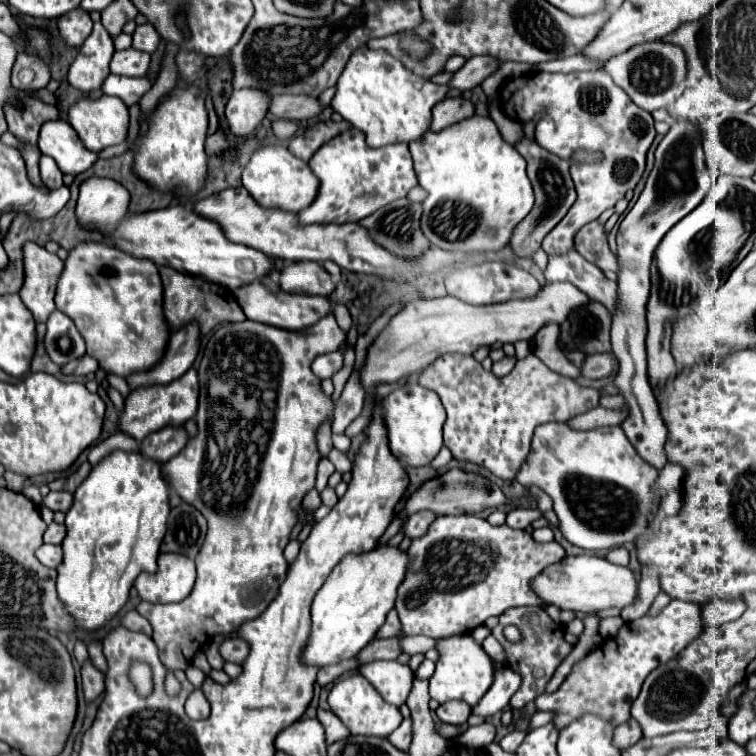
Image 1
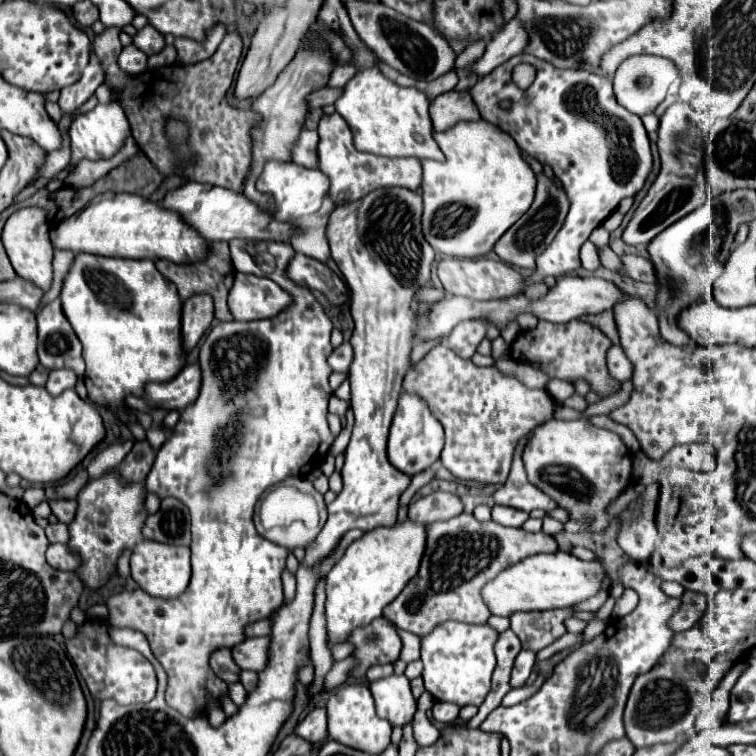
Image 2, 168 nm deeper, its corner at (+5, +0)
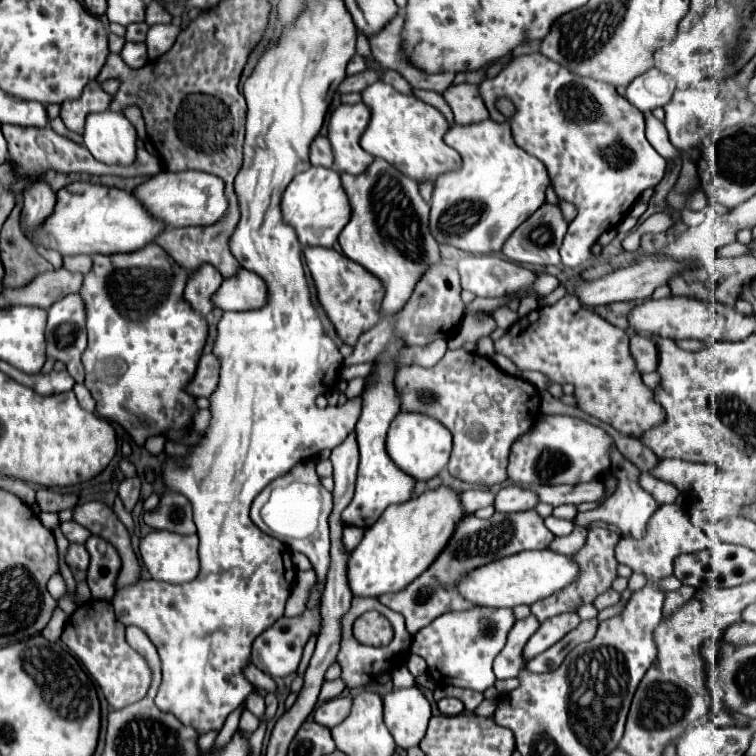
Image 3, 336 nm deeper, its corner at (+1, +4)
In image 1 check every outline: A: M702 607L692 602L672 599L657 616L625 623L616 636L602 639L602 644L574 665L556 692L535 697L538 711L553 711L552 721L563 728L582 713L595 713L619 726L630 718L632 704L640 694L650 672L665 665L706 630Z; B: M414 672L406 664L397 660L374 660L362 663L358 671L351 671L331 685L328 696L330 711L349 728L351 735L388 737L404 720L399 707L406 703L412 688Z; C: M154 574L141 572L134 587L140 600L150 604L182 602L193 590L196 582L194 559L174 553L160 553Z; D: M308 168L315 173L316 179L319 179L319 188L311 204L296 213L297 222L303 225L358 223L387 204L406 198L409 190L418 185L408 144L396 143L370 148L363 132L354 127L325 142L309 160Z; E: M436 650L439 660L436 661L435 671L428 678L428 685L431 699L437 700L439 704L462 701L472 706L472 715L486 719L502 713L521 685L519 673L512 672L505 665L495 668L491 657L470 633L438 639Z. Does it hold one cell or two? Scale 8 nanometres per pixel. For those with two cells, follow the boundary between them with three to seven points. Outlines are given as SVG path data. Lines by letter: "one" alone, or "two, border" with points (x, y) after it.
A: one
B: two, border (357, 671), (382, 697), (398, 707)
C: one
D: one
E: two, border (495, 668), (490, 686), (472, 706)

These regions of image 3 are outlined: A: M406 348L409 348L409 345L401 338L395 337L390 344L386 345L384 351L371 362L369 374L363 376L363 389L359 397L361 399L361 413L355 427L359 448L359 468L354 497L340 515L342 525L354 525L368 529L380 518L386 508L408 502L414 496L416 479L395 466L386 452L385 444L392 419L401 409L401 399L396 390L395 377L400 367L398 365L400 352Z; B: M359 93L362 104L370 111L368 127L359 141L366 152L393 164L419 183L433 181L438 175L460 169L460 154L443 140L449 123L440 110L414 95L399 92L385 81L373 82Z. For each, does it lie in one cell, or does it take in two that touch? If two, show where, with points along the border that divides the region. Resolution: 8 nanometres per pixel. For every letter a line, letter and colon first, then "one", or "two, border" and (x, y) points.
A: one
B: one

